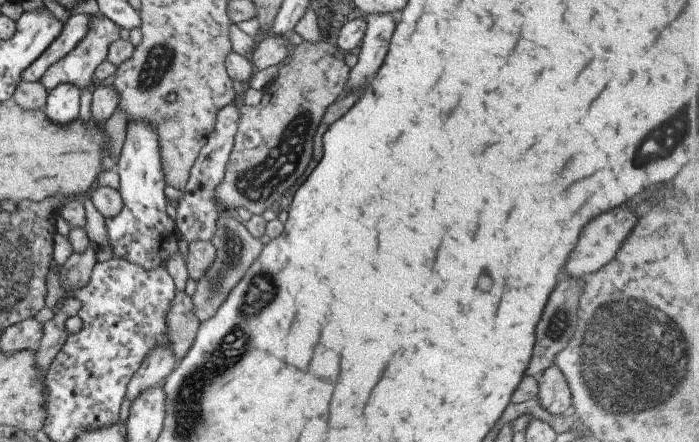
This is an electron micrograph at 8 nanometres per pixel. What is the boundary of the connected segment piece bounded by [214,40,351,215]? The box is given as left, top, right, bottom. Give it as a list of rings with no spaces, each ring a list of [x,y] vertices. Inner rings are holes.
[[[302,42],[293,47],[292,58],[286,65],[280,65],[278,78],[263,91],[260,104],[240,106],[240,122],[238,132],[234,136],[234,144],[229,154],[228,166],[222,182],[214,190],[214,198],[220,201],[227,212],[246,208],[253,215],[261,215],[271,208],[286,190],[290,190],[306,172],[312,160],[312,138],[326,109],[345,91],[346,82],[350,78],[350,67],[344,61],[345,53],[330,43]]]

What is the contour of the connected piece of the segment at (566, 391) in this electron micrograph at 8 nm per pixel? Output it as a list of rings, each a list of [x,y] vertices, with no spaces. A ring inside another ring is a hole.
[[[552,365],[539,376],[538,381],[536,400],[541,407],[552,416],[566,416],[572,407],[572,396],[564,372]]]

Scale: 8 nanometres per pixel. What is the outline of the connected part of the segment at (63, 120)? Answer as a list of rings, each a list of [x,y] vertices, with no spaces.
[[[58,84],[50,90],[42,109],[46,118],[58,126],[68,126],[78,118],[80,89],[72,84]]]

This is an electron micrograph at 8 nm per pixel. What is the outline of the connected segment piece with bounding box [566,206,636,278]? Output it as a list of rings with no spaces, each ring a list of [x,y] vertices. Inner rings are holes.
[[[620,206],[616,210],[610,210],[598,218],[594,218],[580,234],[580,240],[576,244],[576,248],[570,252],[568,256],[568,262],[566,262],[566,272],[568,276],[572,278],[580,278],[580,276],[586,276],[586,274],[592,274],[596,270],[600,270],[602,266],[605,266],[608,262],[611,262],[618,253],[620,246],[622,245],[622,240],[628,236],[628,232],[632,230],[636,222],[636,216]]]

